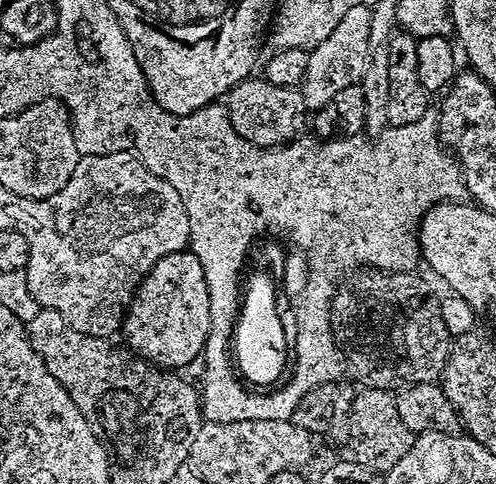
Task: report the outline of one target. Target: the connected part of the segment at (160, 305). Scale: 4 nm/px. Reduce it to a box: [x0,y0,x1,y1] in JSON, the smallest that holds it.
[122,250,210,370]

